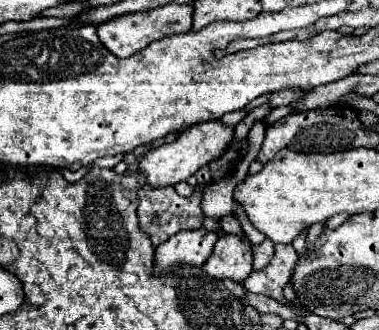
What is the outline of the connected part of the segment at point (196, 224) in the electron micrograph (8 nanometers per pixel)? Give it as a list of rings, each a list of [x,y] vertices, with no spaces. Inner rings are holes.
[[[197,184],[193,188],[193,194],[189,198],[183,198],[175,192],[173,186],[167,188],[149,188],[149,186],[141,186],[137,190],[139,196],[139,208],[137,208],[137,216],[139,216],[139,228],[149,236],[149,240],[153,242],[153,246],[159,246],[161,242],[165,242],[167,238],[171,238],[173,234],[181,232],[181,230],[197,230],[203,226],[203,210],[201,210],[201,200],[203,200],[203,192],[209,184]],[[151,216],[157,216],[159,222],[151,222]]]

